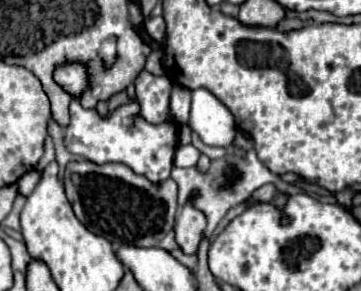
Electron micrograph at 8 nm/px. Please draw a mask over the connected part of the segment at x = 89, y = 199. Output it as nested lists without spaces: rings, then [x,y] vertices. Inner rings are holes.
[[[80,160],[66,166],[64,186],[76,218],[90,232],[104,236],[114,246],[156,246],[174,228],[178,186],[172,178],[154,184],[120,162],[94,164],[90,160]]]

